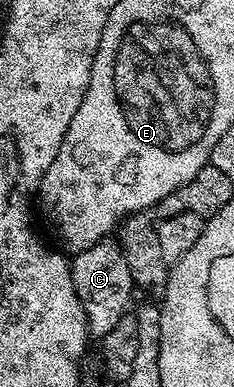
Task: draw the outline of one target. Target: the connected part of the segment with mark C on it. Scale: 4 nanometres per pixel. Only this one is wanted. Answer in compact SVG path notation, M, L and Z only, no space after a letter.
M104 239L93 247L82 249L70 258L70 262L73 287L77 287L81 307L85 307L88 334L92 338L101 339L128 316L127 304L131 301L131 293L133 294L129 263L122 247L111 239Z

